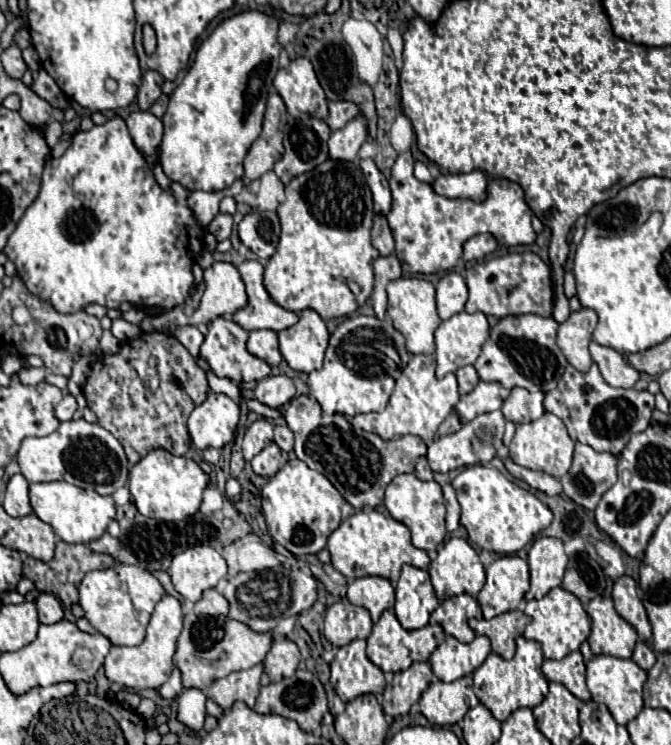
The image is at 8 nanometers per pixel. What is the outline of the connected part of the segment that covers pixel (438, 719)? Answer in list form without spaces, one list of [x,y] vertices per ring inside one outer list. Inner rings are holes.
[[[471,675],[453,682],[433,680],[429,688],[421,694],[421,714],[437,726],[457,724],[463,720],[467,710],[479,704],[473,692]]]

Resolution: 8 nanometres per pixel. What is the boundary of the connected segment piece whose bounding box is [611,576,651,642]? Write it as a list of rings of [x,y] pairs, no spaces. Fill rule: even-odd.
[[[619,576],[613,584],[613,604],[617,614],[627,620],[639,634],[643,642],[651,640],[651,626],[647,624],[647,614],[645,608],[637,596],[637,586],[631,576]]]

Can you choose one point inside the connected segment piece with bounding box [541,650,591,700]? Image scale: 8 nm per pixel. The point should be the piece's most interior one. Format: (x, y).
(570, 671)

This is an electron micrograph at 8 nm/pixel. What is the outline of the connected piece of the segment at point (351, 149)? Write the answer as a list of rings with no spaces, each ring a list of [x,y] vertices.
[[[363,116],[347,122],[341,130],[331,132],[329,138],[329,158],[351,162],[357,158],[361,144],[367,138],[367,126],[363,124]]]

